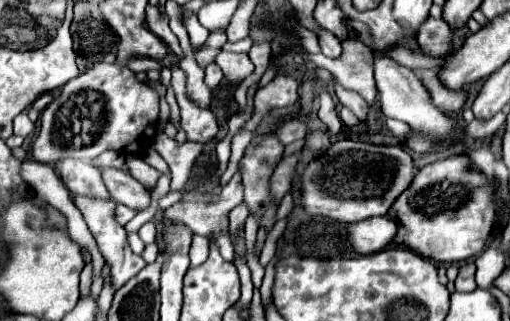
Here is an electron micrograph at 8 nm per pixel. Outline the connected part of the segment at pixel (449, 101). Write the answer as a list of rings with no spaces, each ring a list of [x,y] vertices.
[[[420,69],[418,77],[424,81],[426,89],[432,95],[432,101],[444,109],[444,111],[460,111],[464,101],[466,101],[466,93],[464,91],[448,91],[446,87],[442,87],[436,79],[436,71],[434,69]]]

